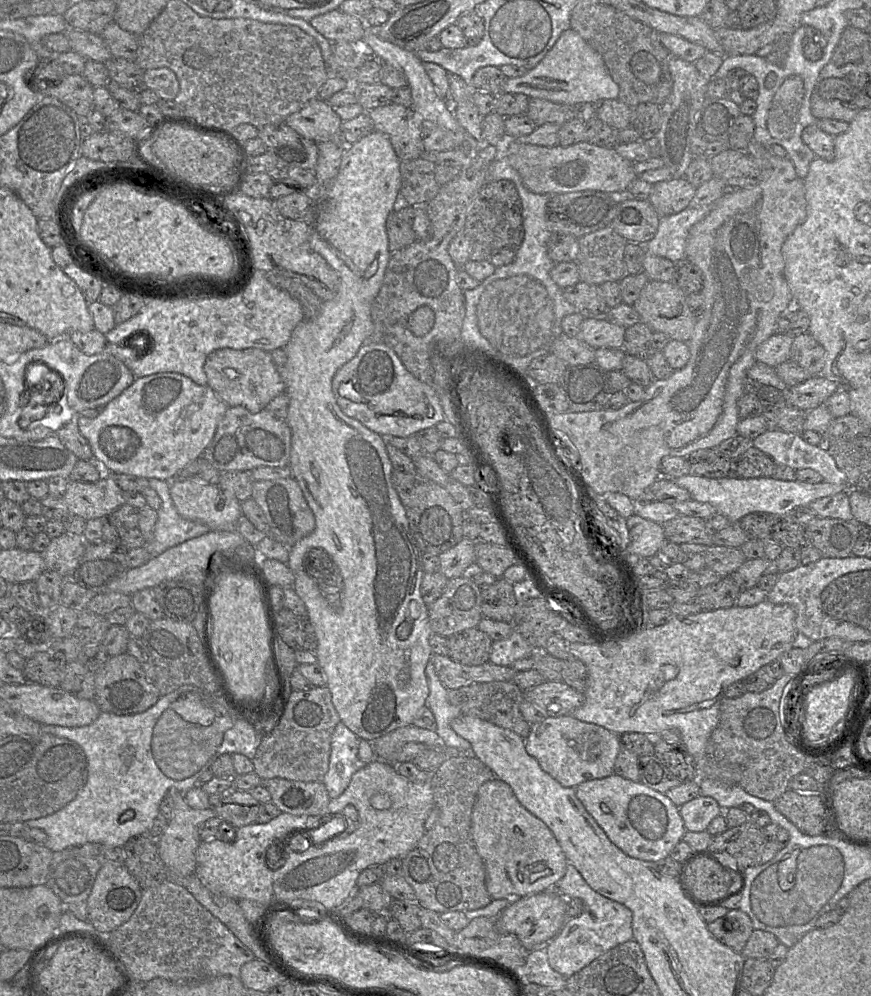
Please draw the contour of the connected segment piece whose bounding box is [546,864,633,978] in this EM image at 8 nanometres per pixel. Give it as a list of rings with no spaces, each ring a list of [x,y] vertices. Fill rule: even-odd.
[[[567,865],[556,890],[566,899],[581,899],[585,903],[585,911],[568,920],[547,944],[549,965],[563,977],[571,977],[609,950],[633,939],[630,909],[595,892],[573,865]]]

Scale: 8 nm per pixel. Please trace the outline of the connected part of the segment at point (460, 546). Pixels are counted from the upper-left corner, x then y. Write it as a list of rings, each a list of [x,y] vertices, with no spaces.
[[[464,538],[451,549],[439,554],[439,571],[447,578],[462,575],[475,562],[476,542]]]

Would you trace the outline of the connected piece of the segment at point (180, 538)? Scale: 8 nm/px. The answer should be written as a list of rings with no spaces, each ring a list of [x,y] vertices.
[[[152,478],[149,479],[149,486],[161,498],[154,535],[152,540],[146,544],[151,556],[161,554],[173,546],[211,530],[206,524],[186,519],[178,513],[171,498],[170,481]]]

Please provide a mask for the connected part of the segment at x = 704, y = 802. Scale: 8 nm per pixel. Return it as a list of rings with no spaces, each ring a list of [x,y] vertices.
[[[698,796],[679,807],[685,832],[707,831],[711,821],[723,812],[715,799],[706,796]]]

